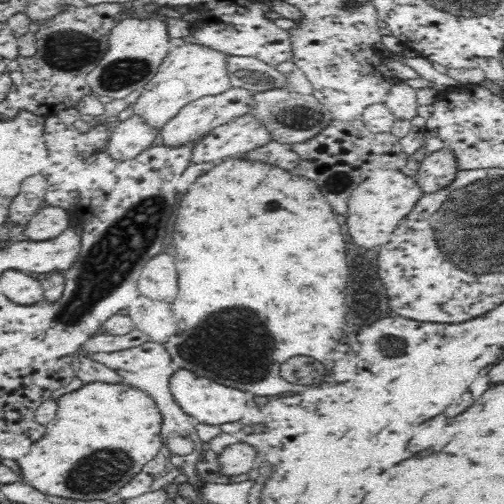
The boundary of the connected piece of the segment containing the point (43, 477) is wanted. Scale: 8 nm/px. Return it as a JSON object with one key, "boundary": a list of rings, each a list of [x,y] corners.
{"boundary":[[[85,383],[81,388],[60,396],[56,405],[54,420],[45,425],[45,434],[38,442],[34,441],[30,452],[20,460],[23,482],[46,495],[74,500],[113,500],[120,488],[128,484],[164,444],[161,437],[163,418],[158,405],[145,390],[128,383]]]}

